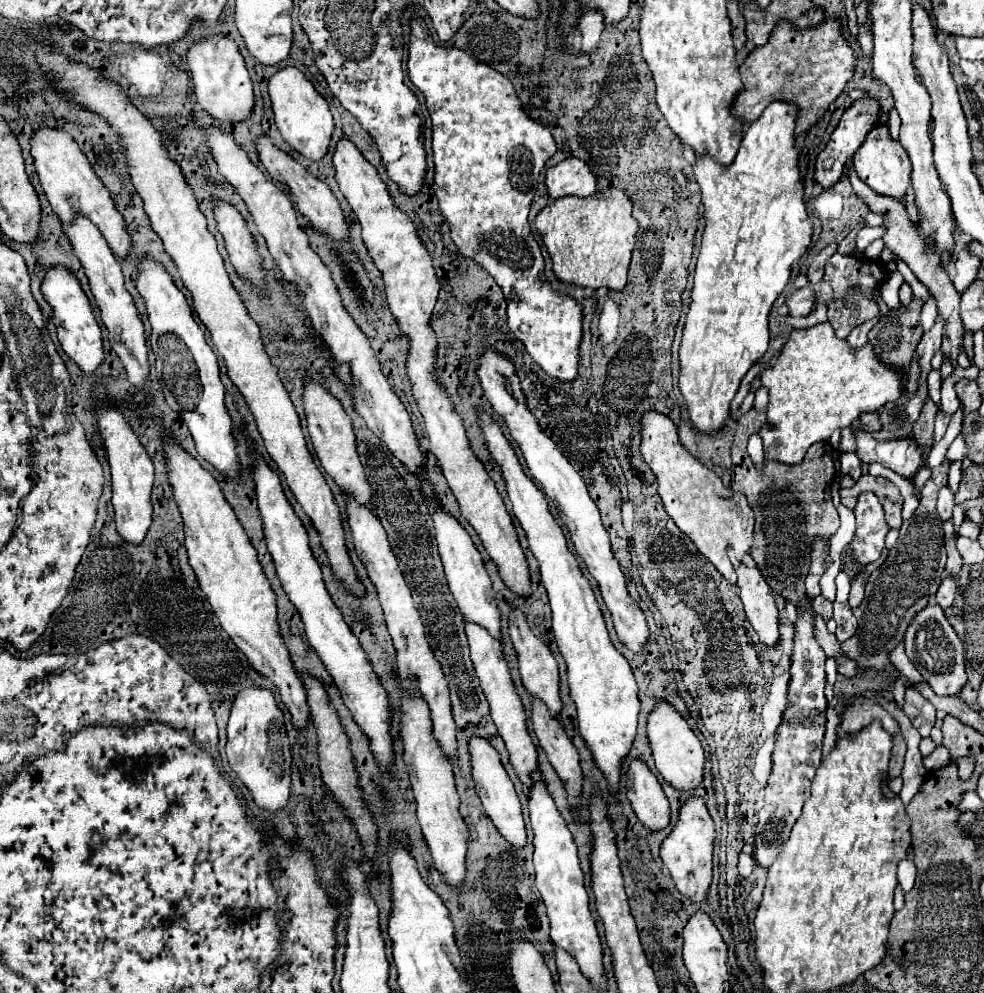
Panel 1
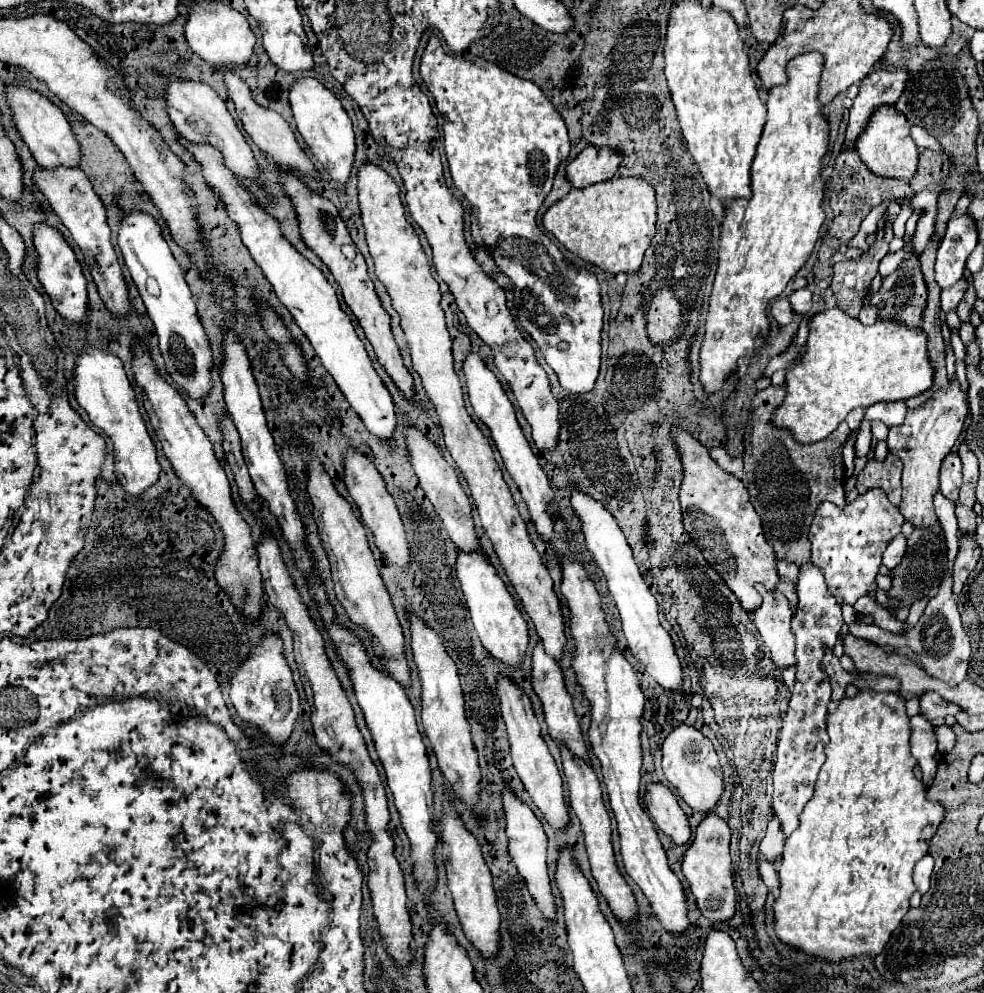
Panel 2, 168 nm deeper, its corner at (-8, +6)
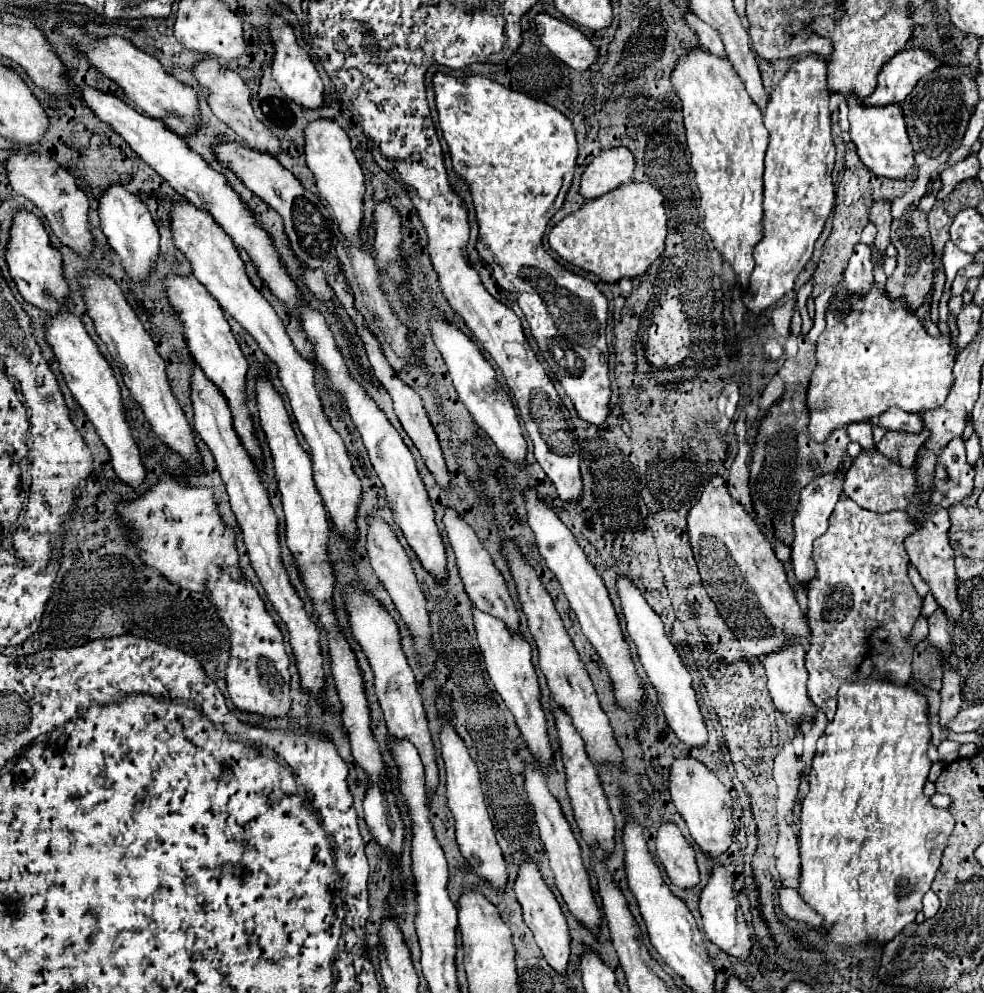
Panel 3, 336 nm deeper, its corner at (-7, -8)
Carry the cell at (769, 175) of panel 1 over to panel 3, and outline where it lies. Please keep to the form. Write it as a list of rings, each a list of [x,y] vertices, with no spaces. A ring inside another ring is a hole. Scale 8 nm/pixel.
[[[804,56],[804,58],[798,58],[792,62],[790,70],[786,72],[786,76],[776,84],[770,100],[768,100],[768,106],[764,110],[764,126],[768,128],[770,132],[770,144],[768,144],[768,150],[766,150],[766,168],[764,168],[764,218],[762,218],[762,240],[754,246],[754,260],[756,260],[756,268],[750,276],[750,286],[744,288],[744,306],[748,308],[750,314],[760,314],[762,308],[768,308],[772,304],[776,304],[786,292],[792,290],[798,274],[802,272],[802,268],[806,266],[806,262],[810,260],[812,256],[812,250],[814,250],[814,242],[818,240],[818,236],[822,234],[824,230],[824,224],[834,208],[834,200],[836,200],[836,192],[834,192],[834,184],[832,184],[832,168],[834,168],[834,144],[832,144],[832,136],[830,136],[830,110],[828,110],[828,98],[830,94],[826,92],[826,60],[824,58],[816,58],[816,56]]]

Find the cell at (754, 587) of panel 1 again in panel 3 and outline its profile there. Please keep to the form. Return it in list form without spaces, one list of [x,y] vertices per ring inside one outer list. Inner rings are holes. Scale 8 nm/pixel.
[[[788,640],[786,646],[770,652],[764,656],[764,670],[768,676],[768,690],[770,696],[774,700],[774,704],[790,716],[792,724],[800,724],[804,722],[804,716],[814,716],[814,704],[810,702],[808,694],[806,694],[806,680],[808,680],[808,672],[804,668],[804,648],[798,640]]]

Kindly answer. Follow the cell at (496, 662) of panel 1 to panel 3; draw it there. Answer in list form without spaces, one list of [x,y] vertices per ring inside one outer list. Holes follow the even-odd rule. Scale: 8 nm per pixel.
[[[528,762],[524,766],[522,778],[524,778],[524,784],[526,784],[524,788],[526,788],[526,794],[528,794],[528,802],[534,808],[540,838],[542,838],[544,848],[546,848],[548,858],[550,858],[550,868],[552,868],[552,872],[556,876],[556,886],[558,886],[564,902],[568,904],[568,910],[580,922],[584,922],[588,928],[596,930],[598,924],[600,924],[600,910],[598,910],[598,906],[594,902],[594,896],[592,896],[588,872],[586,872],[586,868],[582,864],[582,856],[580,856],[580,846],[578,846],[578,842],[576,842],[576,838],[572,834],[572,828],[570,828],[566,816],[562,814],[560,802],[548,790],[548,782],[546,782],[548,776],[534,762]]]

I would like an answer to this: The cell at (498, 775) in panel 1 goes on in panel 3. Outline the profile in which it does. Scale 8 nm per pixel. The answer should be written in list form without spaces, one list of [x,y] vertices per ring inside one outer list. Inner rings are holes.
[[[532,856],[522,858],[520,868],[518,868],[518,876],[516,876],[516,882],[514,882],[514,892],[516,892],[516,898],[522,906],[524,922],[532,930],[532,934],[536,938],[536,944],[540,946],[544,958],[548,960],[548,964],[552,964],[552,968],[556,972],[566,976],[566,964],[568,964],[568,956],[570,956],[570,932],[568,932],[566,918],[560,910],[560,904],[558,904],[556,896],[546,886],[546,882],[542,878],[542,872],[540,872],[540,868],[534,862]]]

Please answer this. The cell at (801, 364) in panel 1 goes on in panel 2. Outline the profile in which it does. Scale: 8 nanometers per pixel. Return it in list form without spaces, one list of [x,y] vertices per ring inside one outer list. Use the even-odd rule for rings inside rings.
[[[837,306],[815,314],[809,328],[807,354],[799,366],[787,372],[787,396],[773,414],[773,424],[777,428],[789,428],[795,440],[803,444],[813,444],[827,438],[853,408],[869,408],[875,402],[907,400],[933,386],[935,370],[931,370],[927,334],[923,334],[923,328],[907,328],[903,322],[893,320],[877,320],[873,326],[865,326]]]

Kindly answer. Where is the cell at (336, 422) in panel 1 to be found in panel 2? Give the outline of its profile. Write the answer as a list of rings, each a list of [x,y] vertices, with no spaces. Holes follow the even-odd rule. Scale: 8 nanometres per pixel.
[[[353,448],[345,458],[345,482],[347,482],[347,490],[353,498],[353,502],[357,504],[357,508],[361,512],[363,524],[375,536],[375,544],[377,544],[379,552],[389,560],[389,564],[393,564],[397,568],[407,568],[409,566],[409,544],[405,538],[405,530],[403,530],[403,522],[397,512],[397,506],[395,506],[391,494],[387,492],[385,482],[383,482],[381,474],[377,472],[377,468],[373,466],[373,462],[367,460],[365,456],[357,454]]]

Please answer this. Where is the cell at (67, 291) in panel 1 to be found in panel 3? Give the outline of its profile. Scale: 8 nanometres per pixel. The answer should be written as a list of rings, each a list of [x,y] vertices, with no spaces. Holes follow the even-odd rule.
[[[22,210],[14,216],[10,242],[6,246],[6,260],[22,298],[38,306],[40,310],[48,312],[50,316],[56,316],[62,310],[62,306],[68,302],[72,290],[68,280],[64,278],[64,264],[62,264],[60,250],[52,246],[50,236],[44,230],[44,224],[32,212]]]

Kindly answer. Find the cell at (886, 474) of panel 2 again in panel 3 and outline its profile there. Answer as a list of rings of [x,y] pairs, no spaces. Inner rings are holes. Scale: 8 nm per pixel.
[[[926,430],[920,434],[902,434],[902,432],[888,432],[880,444],[876,444],[878,452],[886,458],[898,462],[902,468],[908,468],[910,462],[914,462],[916,450],[922,444],[922,440],[928,436]]]

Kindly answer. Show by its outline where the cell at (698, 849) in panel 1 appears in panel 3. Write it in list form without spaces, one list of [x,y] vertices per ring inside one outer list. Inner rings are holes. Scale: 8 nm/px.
[[[716,864],[712,868],[708,884],[700,892],[700,914],[702,914],[706,938],[710,942],[714,942],[720,950],[728,952],[730,956],[746,958],[750,954],[750,946],[752,946],[750,938],[754,932],[742,916],[742,910],[740,910],[740,904],[738,904],[738,898],[736,898],[732,884],[734,884],[734,876],[728,872],[728,868],[724,864]]]

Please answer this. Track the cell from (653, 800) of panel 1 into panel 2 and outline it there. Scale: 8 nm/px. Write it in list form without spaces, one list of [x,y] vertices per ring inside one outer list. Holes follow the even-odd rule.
[[[651,784],[645,794],[645,806],[657,828],[667,834],[673,844],[687,844],[691,838],[691,828],[685,812],[681,810],[673,792],[663,784]]]

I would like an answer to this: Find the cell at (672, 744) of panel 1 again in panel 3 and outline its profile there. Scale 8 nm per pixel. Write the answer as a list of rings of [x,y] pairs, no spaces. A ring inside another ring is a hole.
[[[692,756],[676,758],[674,764],[670,766],[668,788],[670,788],[674,806],[680,812],[680,816],[684,818],[684,822],[688,824],[688,830],[690,830],[692,838],[696,840],[696,844],[714,858],[718,858],[722,852],[726,852],[730,846],[730,840],[732,840],[732,830],[734,830],[732,796],[726,790],[726,786],[716,778],[716,774]]]

